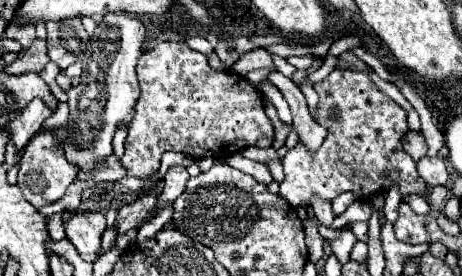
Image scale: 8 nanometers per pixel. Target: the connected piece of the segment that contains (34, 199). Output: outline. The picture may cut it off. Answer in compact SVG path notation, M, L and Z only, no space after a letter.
M39 132L23 148L23 156L21 156L21 162L19 162L19 182L17 184L23 192L23 196L27 198L27 202L31 202L35 208L41 208L41 206L47 206L51 202L57 202L65 194L69 184L77 178L77 172L79 170L73 168L73 164L69 164L65 160L65 152L61 148L59 138L53 132Z

